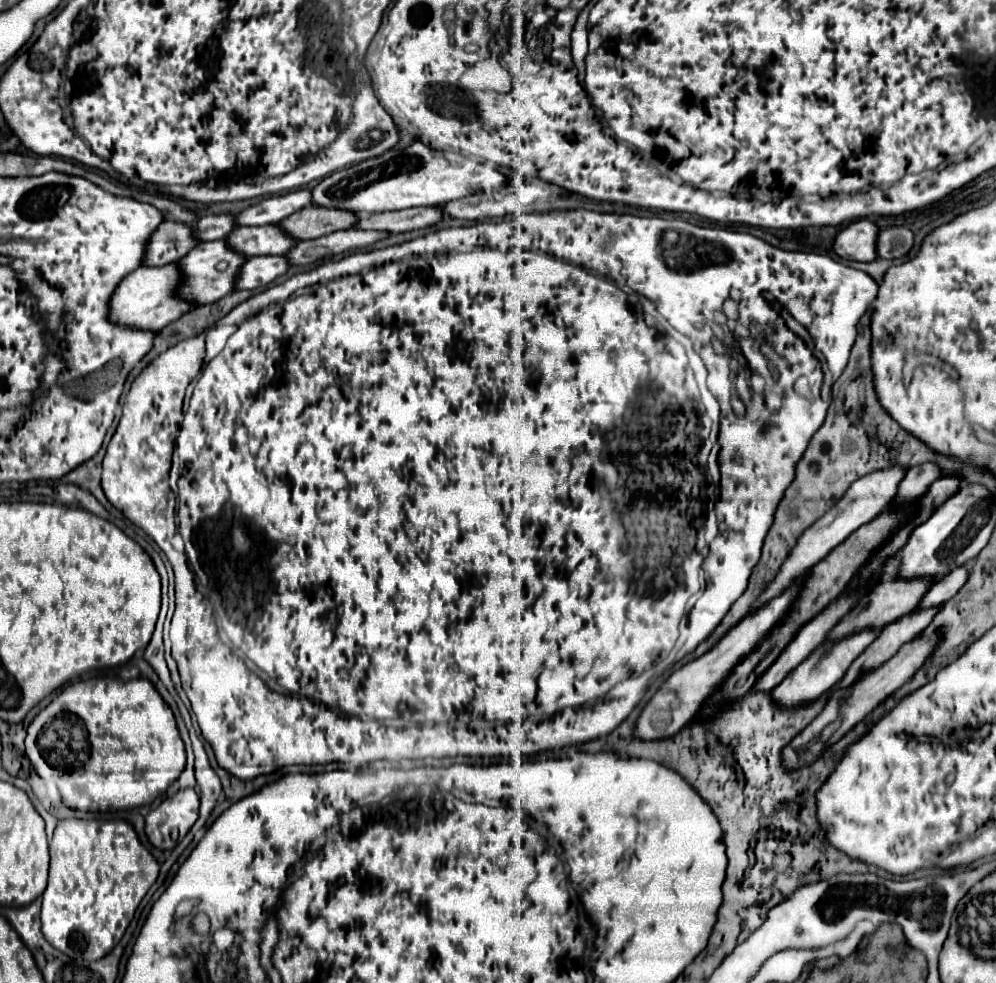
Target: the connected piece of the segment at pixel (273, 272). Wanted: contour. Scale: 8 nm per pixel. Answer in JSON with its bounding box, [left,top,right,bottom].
[236,255,290,289]

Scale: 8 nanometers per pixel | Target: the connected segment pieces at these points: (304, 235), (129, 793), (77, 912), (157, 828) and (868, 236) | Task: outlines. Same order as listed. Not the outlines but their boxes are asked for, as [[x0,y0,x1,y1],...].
[[280,205,358,241],[26,677,186,811],[42,819,158,959],[146,789,200,849],[834,219,878,261]]

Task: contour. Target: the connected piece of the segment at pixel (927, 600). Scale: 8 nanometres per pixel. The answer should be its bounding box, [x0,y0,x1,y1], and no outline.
[920,567,968,607]

